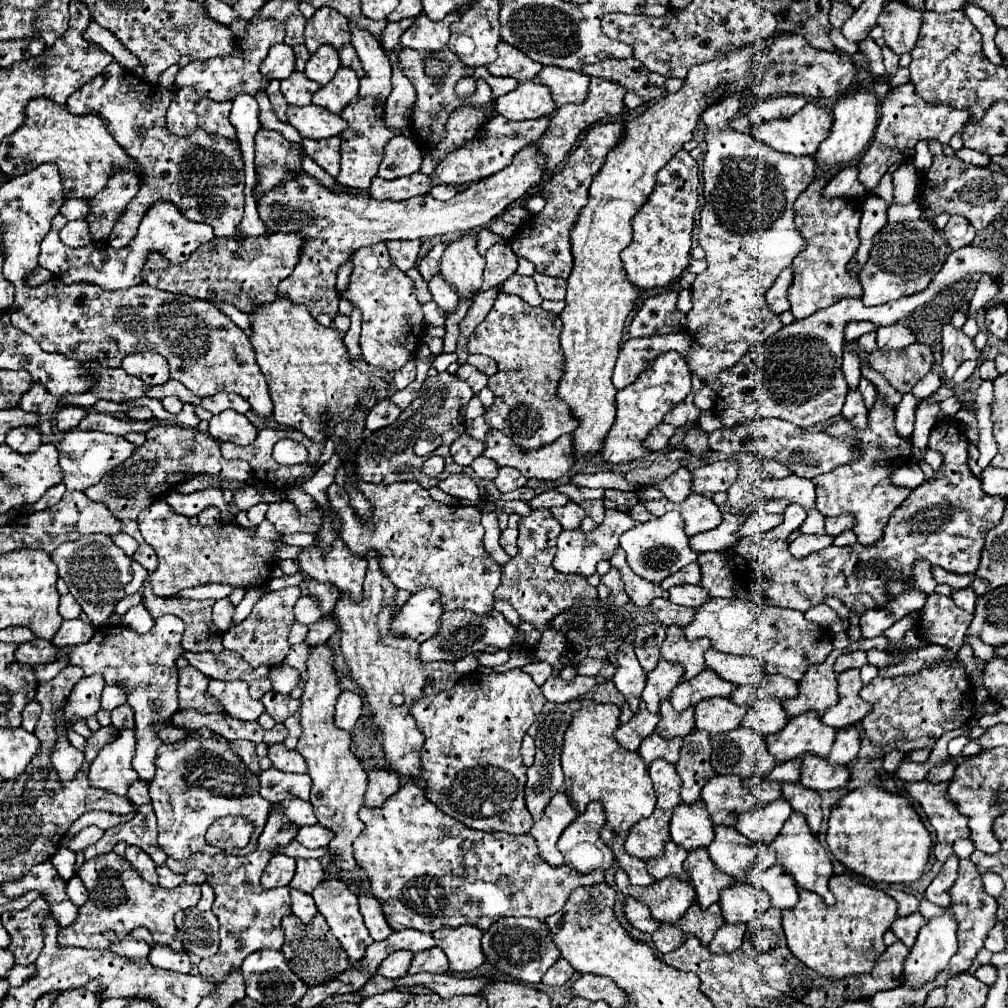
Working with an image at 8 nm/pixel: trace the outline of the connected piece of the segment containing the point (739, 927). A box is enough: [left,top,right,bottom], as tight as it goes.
[708,924,746,954]

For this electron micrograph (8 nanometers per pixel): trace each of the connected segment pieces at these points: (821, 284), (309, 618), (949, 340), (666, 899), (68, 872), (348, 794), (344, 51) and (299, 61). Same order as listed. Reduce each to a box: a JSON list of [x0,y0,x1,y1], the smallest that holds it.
[[788,178,862,320],[294,596,322,626],[942,324,982,382],[616,868,696,922],[52,846,76,882],[296,644,368,874],[340,44,364,78],[294,44,312,72]]

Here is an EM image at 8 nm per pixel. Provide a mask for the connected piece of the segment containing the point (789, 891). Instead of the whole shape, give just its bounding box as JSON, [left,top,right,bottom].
[748,864,798,910]

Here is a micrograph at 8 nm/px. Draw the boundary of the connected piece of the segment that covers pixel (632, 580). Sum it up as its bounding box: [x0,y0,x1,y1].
[610,550,668,606]

